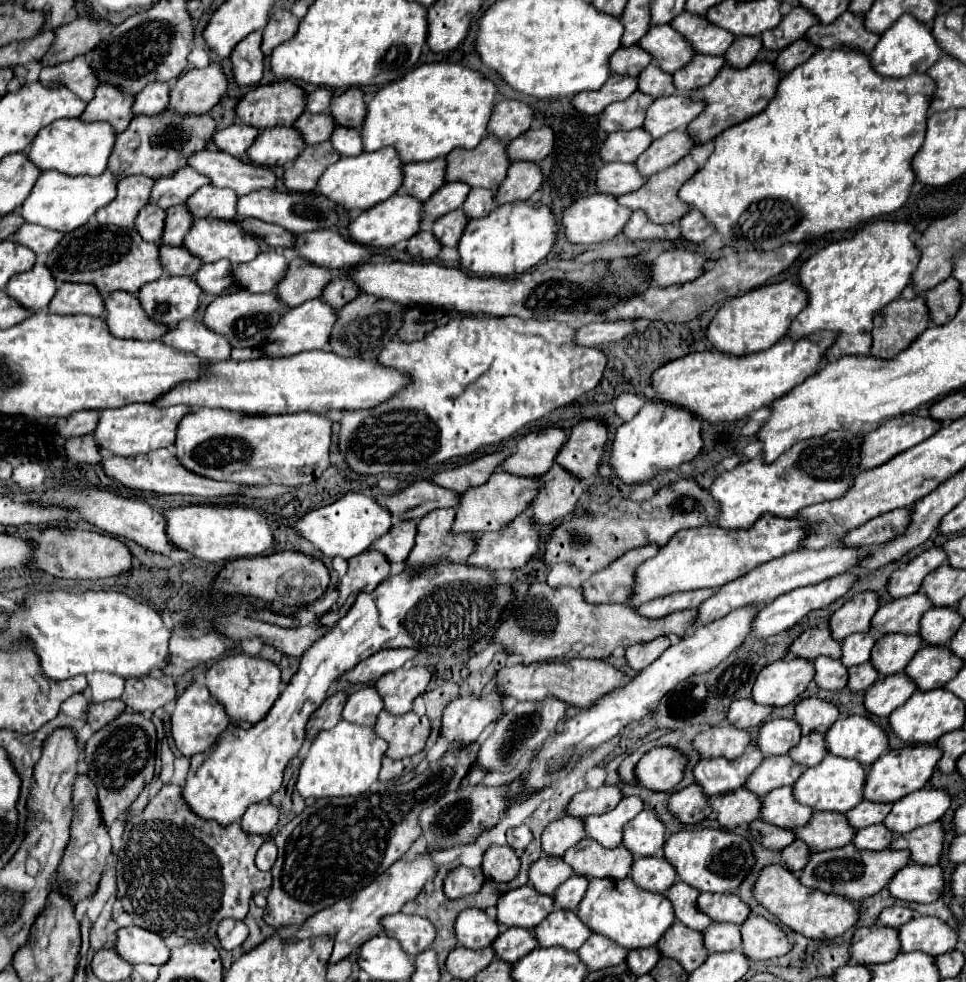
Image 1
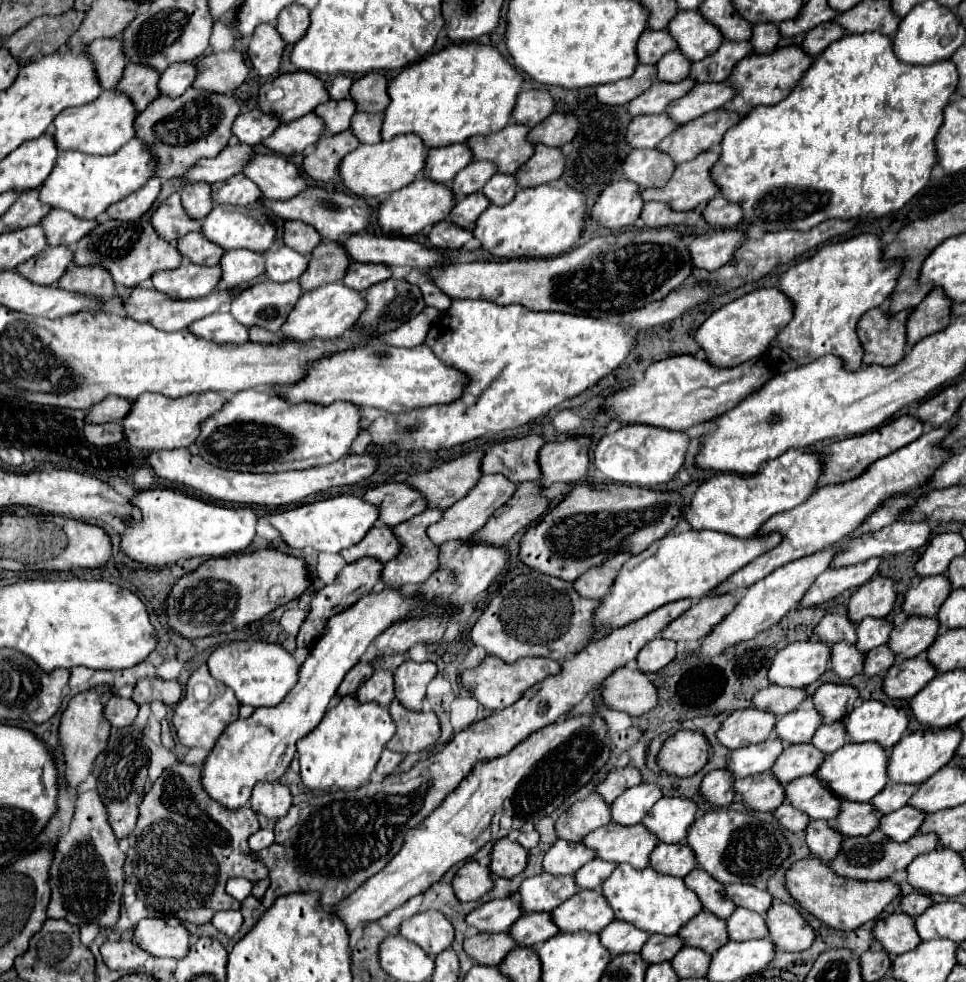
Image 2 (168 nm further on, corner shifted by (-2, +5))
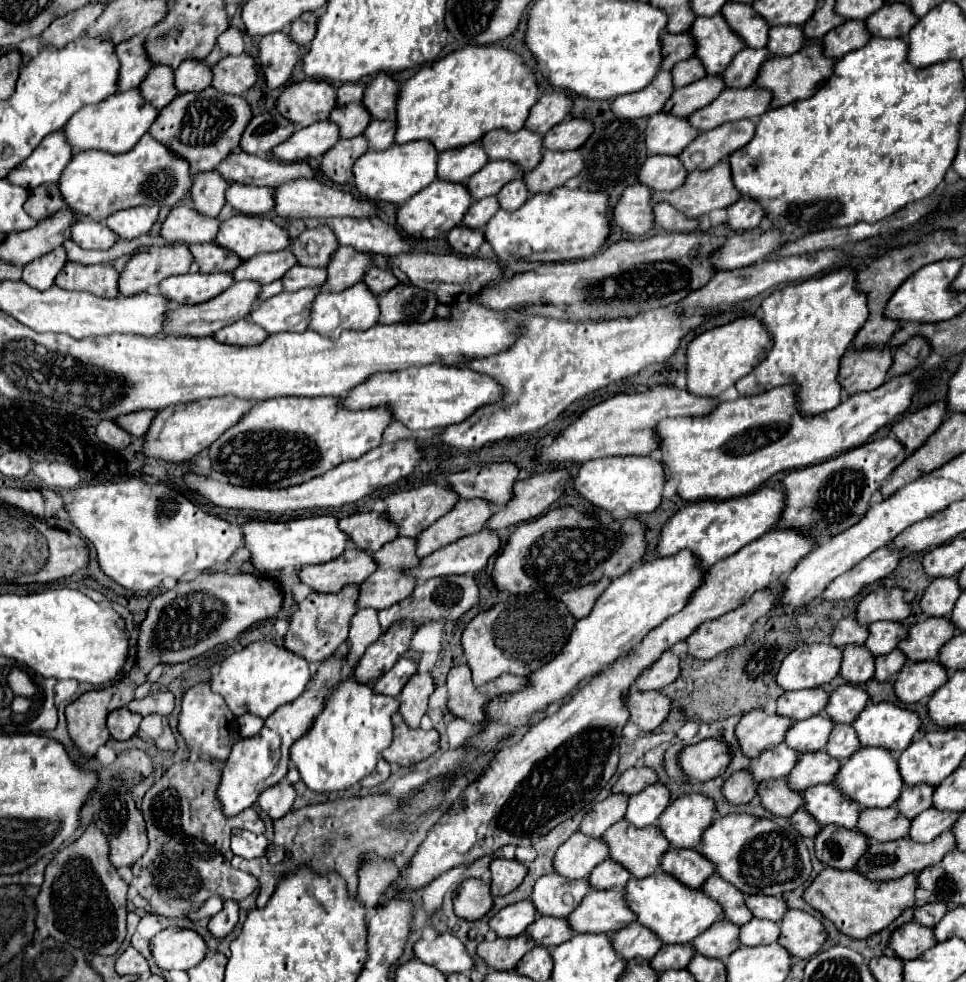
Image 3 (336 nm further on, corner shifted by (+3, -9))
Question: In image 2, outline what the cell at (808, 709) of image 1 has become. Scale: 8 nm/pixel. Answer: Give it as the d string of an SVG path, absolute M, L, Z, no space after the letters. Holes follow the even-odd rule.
M823 684L813 694L813 702L823 716L823 724L843 720L847 712L853 710L857 698L859 690L849 684Z

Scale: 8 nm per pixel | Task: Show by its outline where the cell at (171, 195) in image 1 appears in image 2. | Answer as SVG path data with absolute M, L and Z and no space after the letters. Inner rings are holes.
M247 144L227 146L215 158L201 158L185 174L185 178L187 178L187 182L203 180L203 182L211 182L211 184L219 182L219 180L227 180L233 174L239 174L253 156L255 156L255 148L251 148Z

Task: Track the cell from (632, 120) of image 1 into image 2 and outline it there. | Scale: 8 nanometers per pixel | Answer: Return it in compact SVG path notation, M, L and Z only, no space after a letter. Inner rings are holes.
M685 78L681 82L655 82L649 90L645 90L639 98L631 100L627 104L627 110L631 110L631 116L639 114L661 114L673 100L679 100L695 86L697 82L693 78Z

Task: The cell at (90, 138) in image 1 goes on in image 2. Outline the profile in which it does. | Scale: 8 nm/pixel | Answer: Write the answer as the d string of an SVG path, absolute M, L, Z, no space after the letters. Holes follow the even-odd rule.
M103 90L95 102L87 106L69 108L59 114L53 122L53 136L59 150L83 150L87 154L113 154L121 146L125 146L131 138L135 138L133 122L137 118L133 100L119 90Z

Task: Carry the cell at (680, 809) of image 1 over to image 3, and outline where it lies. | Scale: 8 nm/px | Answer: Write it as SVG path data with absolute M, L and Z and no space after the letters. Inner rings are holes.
M748 770L734 772L722 786L722 796L732 806L750 802L754 798L754 794L756 794L756 782L750 778Z

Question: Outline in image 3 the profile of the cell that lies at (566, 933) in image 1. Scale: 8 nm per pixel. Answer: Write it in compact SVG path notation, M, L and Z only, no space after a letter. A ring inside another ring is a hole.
M590 890L582 904L568 916L568 924L576 934L614 934L616 930L628 926L634 920L634 914L624 904L622 890Z

